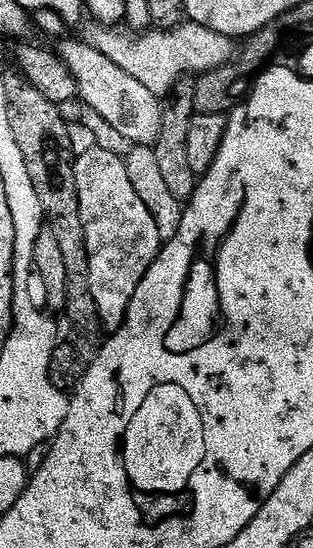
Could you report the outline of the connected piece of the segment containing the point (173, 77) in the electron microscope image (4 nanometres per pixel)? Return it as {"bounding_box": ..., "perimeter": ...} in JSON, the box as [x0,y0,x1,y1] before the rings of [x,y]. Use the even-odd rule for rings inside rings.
{"bounding_box":[80,21,236,97],"perimeter":[[[189,21],[169,29],[150,29],[142,34],[131,34],[114,25],[89,26],[80,32],[81,38],[108,57],[112,65],[118,65],[124,73],[136,77],[148,93],[159,97],[169,96],[176,84],[187,77],[207,75],[212,69],[220,69],[236,54],[236,43],[230,36]]]}

